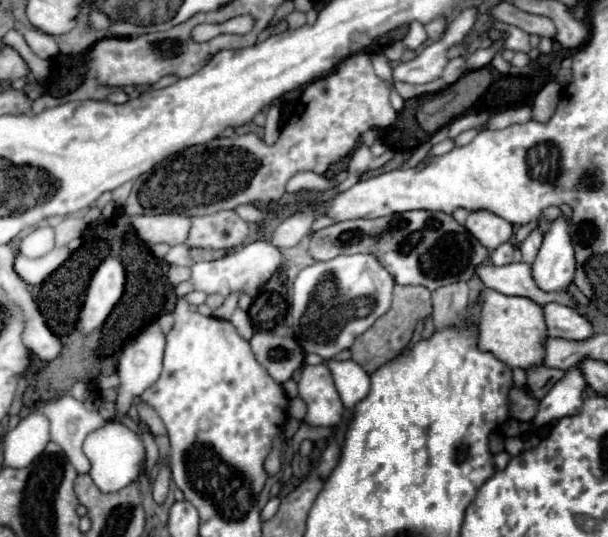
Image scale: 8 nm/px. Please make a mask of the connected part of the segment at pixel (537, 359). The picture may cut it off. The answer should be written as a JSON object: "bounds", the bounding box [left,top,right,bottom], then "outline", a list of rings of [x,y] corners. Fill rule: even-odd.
{"bounds":[474,288,546,368],"outline":[[[484,288],[478,294],[478,302],[482,302],[482,308],[474,326],[476,326],[480,350],[492,352],[498,360],[508,364],[510,368],[528,368],[534,364],[542,364],[546,324],[544,324],[542,308],[538,304],[534,304],[530,298],[506,296],[490,288]]]}

